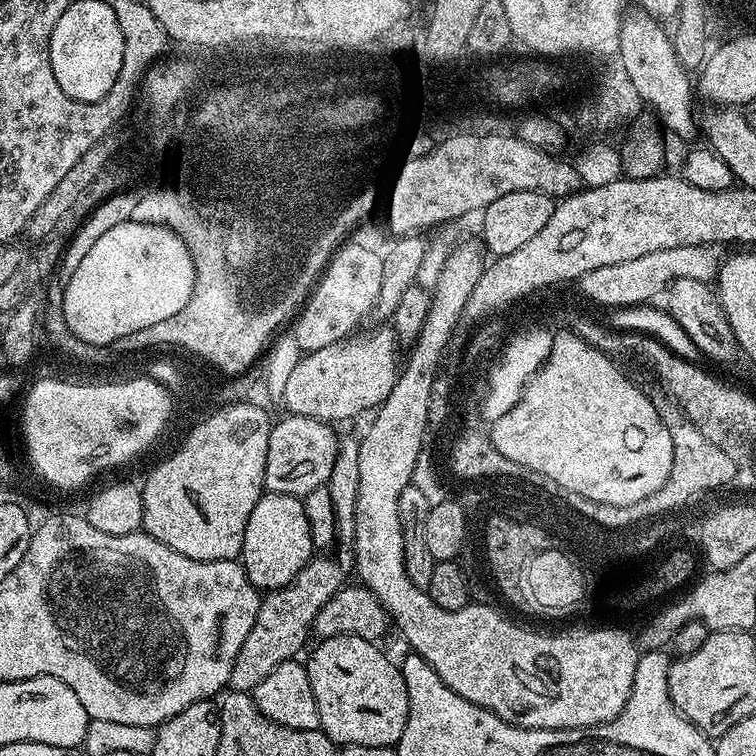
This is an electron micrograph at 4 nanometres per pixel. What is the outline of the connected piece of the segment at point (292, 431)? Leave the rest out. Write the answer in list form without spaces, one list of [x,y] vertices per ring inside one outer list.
[[[285,415],[285,420],[276,420],[270,430],[270,442],[266,446],[265,489],[278,494],[290,494],[303,498],[310,490],[323,488],[334,468],[334,458],[340,449],[337,429],[331,424],[306,418]]]

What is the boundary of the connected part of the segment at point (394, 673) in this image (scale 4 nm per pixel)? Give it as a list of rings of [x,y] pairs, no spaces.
[[[335,636],[329,640],[320,640],[317,645],[312,657],[306,660],[306,667],[310,690],[314,690],[314,702],[318,706],[320,728],[338,746],[395,746],[402,738],[402,730],[406,730],[408,717],[408,691],[397,661],[392,661],[380,649],[379,643],[353,636]]]

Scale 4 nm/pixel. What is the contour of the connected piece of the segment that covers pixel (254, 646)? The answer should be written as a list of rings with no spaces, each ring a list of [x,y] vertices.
[[[316,554],[312,559],[304,565],[304,569],[297,574],[296,579],[284,588],[271,589],[261,599],[260,609],[258,610],[258,618],[254,618],[254,626],[250,626],[250,634],[246,634],[246,642],[242,642],[242,650],[238,650],[238,658],[234,662],[234,670],[230,670],[230,678],[228,679],[228,688],[234,692],[251,693],[252,689],[258,686],[258,682],[262,682],[262,678],[266,678],[266,674],[273,672],[278,666],[282,666],[282,662],[299,657],[300,651],[304,648],[308,636],[312,632],[312,623],[318,614],[318,610],[322,610],[322,606],[326,606],[326,602],[333,596],[337,590],[345,587],[344,580],[344,564],[334,557],[328,556],[332,554]]]

